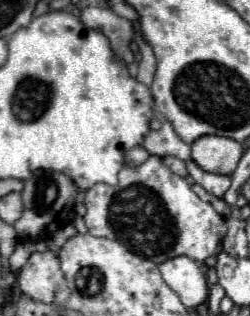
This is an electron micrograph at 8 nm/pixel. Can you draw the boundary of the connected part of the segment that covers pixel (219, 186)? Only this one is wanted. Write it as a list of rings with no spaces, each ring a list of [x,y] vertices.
[[[193,160],[187,162],[187,168],[189,168],[189,176],[199,184],[203,186],[209,194],[221,198],[227,188],[231,186],[231,178],[229,176],[221,176],[221,174],[211,174],[211,172],[205,172],[203,168],[199,168]]]

